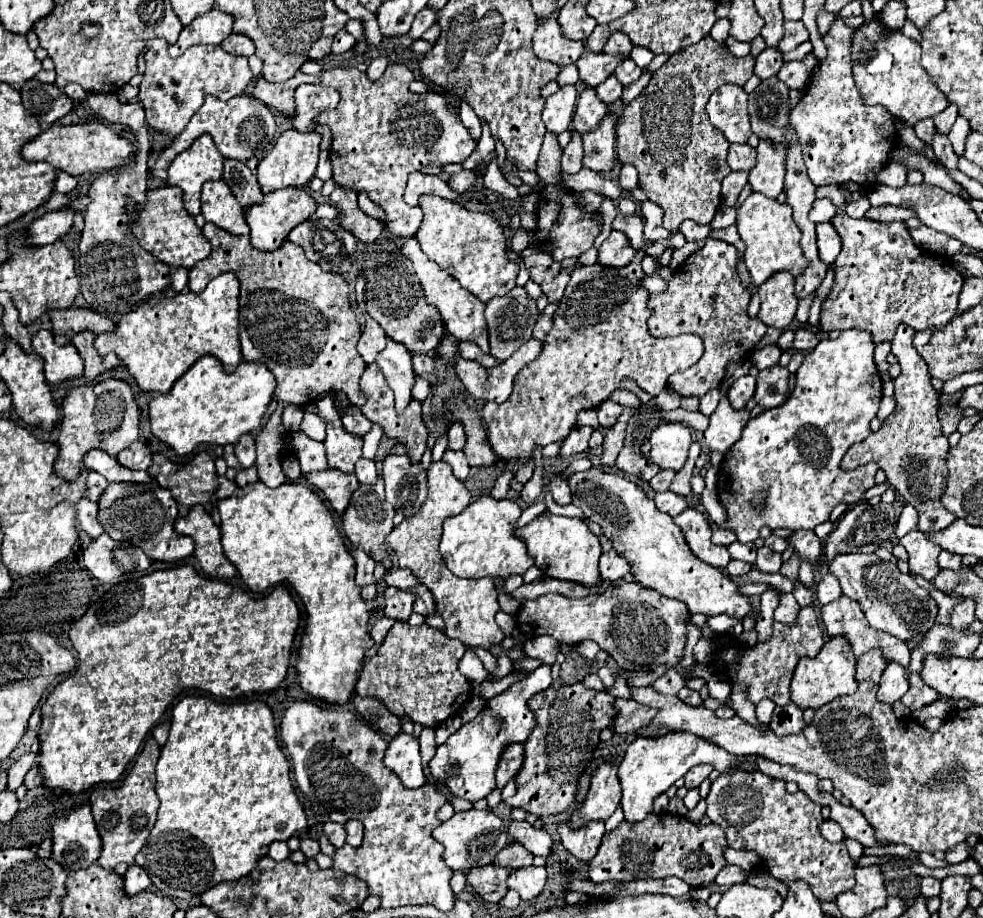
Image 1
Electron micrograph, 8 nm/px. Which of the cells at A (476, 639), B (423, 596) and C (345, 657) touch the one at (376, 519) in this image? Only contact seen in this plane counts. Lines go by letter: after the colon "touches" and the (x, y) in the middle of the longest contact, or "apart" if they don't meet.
A: touches (387, 535)
B: apart
C: touches (343, 536)

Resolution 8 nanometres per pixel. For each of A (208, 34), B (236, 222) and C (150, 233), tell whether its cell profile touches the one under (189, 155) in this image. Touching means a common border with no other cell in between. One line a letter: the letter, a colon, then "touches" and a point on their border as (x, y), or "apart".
A: apart
B: touches (201, 191)
C: touches (182, 198)

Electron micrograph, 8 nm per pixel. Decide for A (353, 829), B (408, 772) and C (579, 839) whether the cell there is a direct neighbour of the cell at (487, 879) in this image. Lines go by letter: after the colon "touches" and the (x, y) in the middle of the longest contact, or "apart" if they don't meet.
A: apart
B: apart
C: apart

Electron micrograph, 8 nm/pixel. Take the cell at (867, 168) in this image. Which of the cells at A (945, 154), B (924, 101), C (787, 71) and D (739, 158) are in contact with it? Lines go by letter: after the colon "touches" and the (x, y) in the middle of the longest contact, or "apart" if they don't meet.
A: apart
B: touches (857, 85)
C: touches (807, 84)
D: apart

